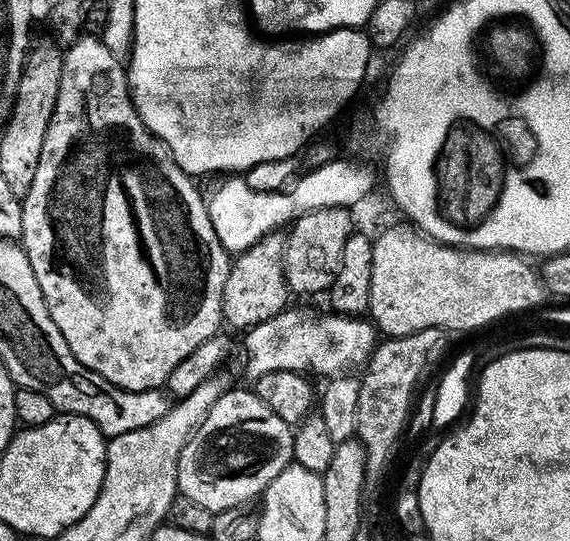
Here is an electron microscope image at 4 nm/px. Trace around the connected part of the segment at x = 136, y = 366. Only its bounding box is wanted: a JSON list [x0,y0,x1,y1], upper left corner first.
[21,36,232,390]

